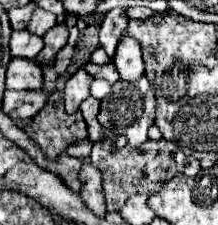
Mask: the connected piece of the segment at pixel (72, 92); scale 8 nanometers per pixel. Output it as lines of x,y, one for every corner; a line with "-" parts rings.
78,69
78,71
66,81
66,87
64,87
66,113
76,113
76,111
80,109
80,103
90,97
90,89
88,89
90,83
92,83
92,77
90,77
84,69

